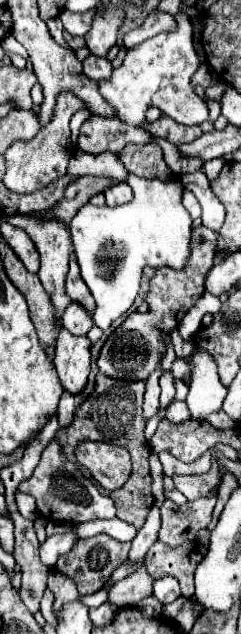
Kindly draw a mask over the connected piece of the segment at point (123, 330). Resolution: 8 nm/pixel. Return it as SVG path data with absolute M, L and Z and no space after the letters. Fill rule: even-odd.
M197 226L193 228L191 236L191 256L185 268L173 270L173 268L159 268L155 278L151 280L151 290L147 294L149 312L132 312L127 319L107 338L105 346L101 348L101 356L97 360L97 366L103 374L111 378L121 380L147 380L147 376L155 370L159 364L159 350L165 350L165 344L161 342L161 332L171 332L177 328L185 316L185 312L197 302L197 298L205 292L205 276L213 266L215 258L215 244L217 244L217 232Z

